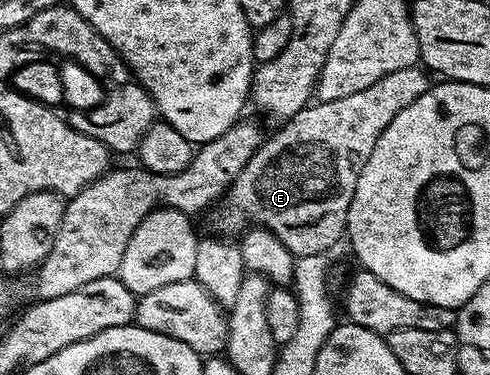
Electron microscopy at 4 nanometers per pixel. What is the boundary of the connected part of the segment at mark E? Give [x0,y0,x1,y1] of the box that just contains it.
[223,65,431,256]

